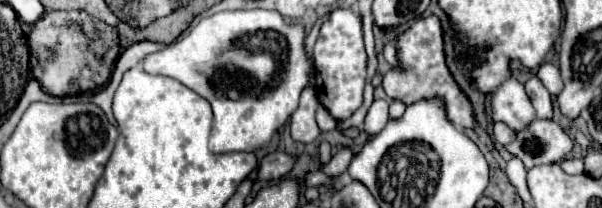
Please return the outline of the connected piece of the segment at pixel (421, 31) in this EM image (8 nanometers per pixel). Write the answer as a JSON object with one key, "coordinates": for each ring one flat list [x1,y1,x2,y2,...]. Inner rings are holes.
{"coordinates":[[423,17,417,19,401,37,399,37,399,57,403,67,391,69,383,75,383,89,391,99,399,99,405,105,413,105,421,99,441,99,445,103,445,113,449,121,457,127,473,127,473,109,471,103,467,103,465,95,459,91,457,83,453,81,447,65,445,65,445,53,443,53,443,37,441,37,441,25,437,17]]}

